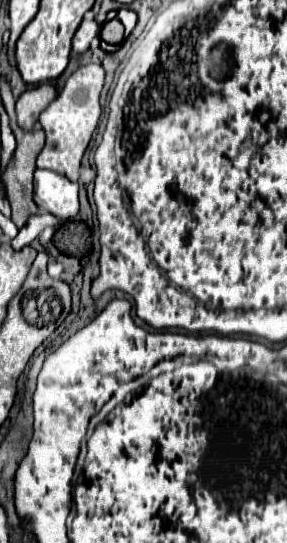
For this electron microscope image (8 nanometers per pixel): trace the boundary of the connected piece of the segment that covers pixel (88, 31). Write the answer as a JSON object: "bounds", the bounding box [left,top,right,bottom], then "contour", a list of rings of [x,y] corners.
{"bounds":[72,19,100,55],"contour":[[[84,19],[84,21],[80,23],[74,39],[72,39],[72,49],[74,49],[74,53],[82,55],[82,53],[90,47],[92,39],[98,37],[98,33],[100,33],[100,25],[98,25],[94,19]]]}

